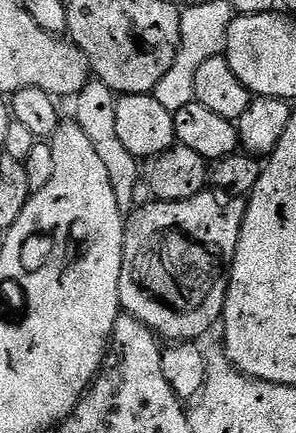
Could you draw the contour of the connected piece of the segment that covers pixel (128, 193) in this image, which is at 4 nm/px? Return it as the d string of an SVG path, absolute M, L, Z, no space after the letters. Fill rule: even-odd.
M98 79L88 80L75 98L75 113L73 113L78 125L89 138L89 143L95 148L100 156L101 163L105 164L105 171L109 174L110 183L113 186L113 195L116 196L117 207L124 215L134 210L134 188L141 180L141 165L138 158L122 146L121 139L116 131L116 96L103 81ZM140 165L140 169L139 169Z

